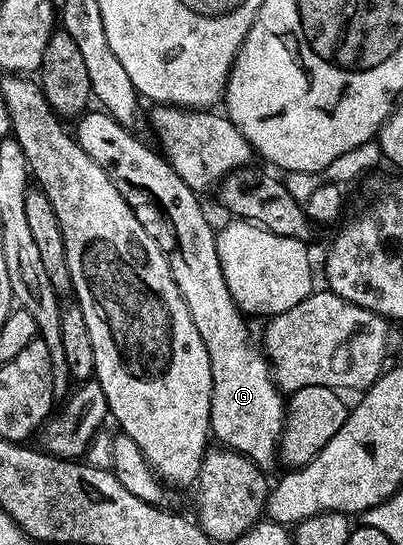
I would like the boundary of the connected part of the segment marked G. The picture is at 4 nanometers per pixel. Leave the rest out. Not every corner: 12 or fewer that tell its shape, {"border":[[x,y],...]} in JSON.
{"border":[[104,111],[79,147],[159,243],[211,359],[210,432],[276,464],[287,401],[217,234],[152,144]]}

